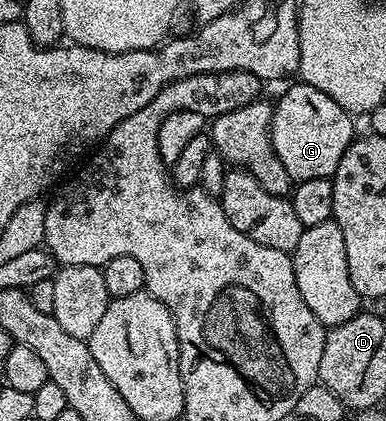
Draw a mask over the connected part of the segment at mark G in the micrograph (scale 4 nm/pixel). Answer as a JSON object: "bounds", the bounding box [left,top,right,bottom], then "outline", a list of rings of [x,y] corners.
{"bounds":[269,83,355,183],"outline":[[[304,83],[296,84],[273,105],[273,118],[269,124],[271,143],[275,147],[275,153],[279,155],[279,161],[283,163],[283,167],[287,167],[287,175],[291,175],[294,183],[307,179],[332,178],[339,167],[339,159],[343,159],[347,147],[355,139],[354,118],[343,107],[339,107],[339,103],[331,99],[331,95],[323,95],[323,91]]]}

